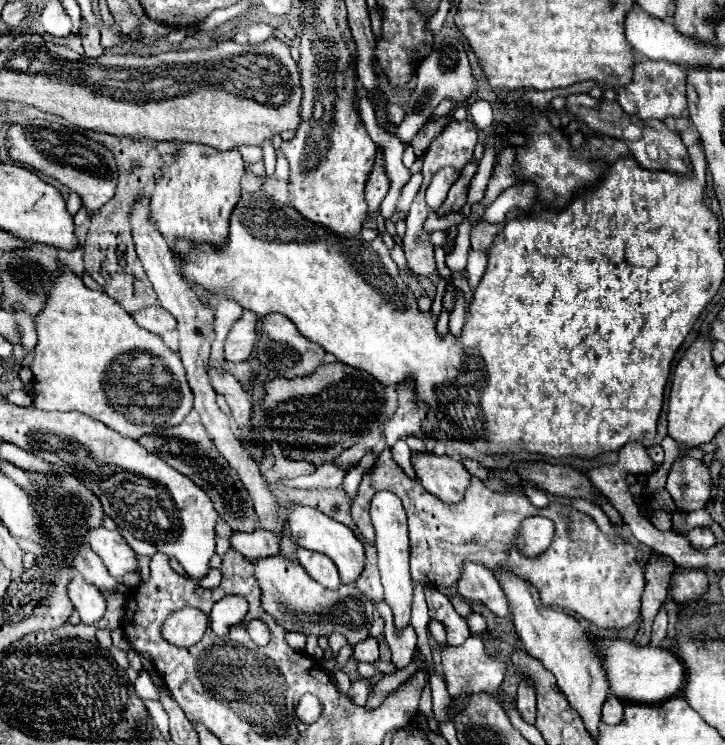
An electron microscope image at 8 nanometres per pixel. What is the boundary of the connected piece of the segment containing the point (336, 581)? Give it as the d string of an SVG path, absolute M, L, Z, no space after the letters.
M298 549L298 563L306 569L306 573L312 579L316 579L326 589L338 589L342 585L336 565L332 563L332 559L328 559L322 553L308 551L308 549Z

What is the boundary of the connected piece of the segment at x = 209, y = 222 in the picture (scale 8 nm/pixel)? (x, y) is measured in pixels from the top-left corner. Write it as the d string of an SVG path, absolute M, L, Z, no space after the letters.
M178 141L176 145L178 145L178 151L172 157L172 163L162 165L162 175L156 179L156 185L152 191L152 203L150 203L152 219L160 225L160 233L164 235L164 239L168 239L170 249L174 249L176 237L186 237L194 243L222 245L228 235L230 213L240 199L240 179L244 175L244 159L236 149L216 151L200 143L178 143Z

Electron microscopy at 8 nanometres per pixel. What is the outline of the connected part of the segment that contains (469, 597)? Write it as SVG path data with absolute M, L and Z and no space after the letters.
M468 563L468 567L464 567L464 579L458 583L458 595L466 601L480 601L504 621L512 621L512 611L502 587L494 575L478 563Z

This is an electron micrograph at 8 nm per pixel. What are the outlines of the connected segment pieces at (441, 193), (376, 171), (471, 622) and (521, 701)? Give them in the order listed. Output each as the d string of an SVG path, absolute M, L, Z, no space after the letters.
M450 169L438 171L438 173L432 177L432 181L430 181L428 189L426 189L426 203L428 203L430 207L440 207L442 201L446 199L448 189L452 187L452 183L454 183L458 177L460 177L460 175L458 175L456 171L450 171Z
M378 147L376 149L376 161L374 161L374 167L368 175L368 181L366 181L366 203L368 203L368 215L374 215L378 213L380 209L380 203L382 199L386 197L390 189L390 177L386 173L386 163L384 163L384 149Z
M470 613L470 615L466 617L466 623L468 623L472 635L480 635L480 633L484 633L484 629L486 629L486 619L484 619L480 613Z
M520 683L518 687L518 697L516 697L516 707L522 715L522 719L530 725L534 725L534 717L536 717L536 695L532 691L532 687L528 687L528 683Z

